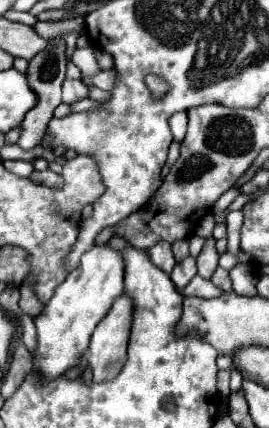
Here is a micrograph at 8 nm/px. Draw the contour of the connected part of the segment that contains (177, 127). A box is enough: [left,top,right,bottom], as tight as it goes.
[170,111,188,143]

